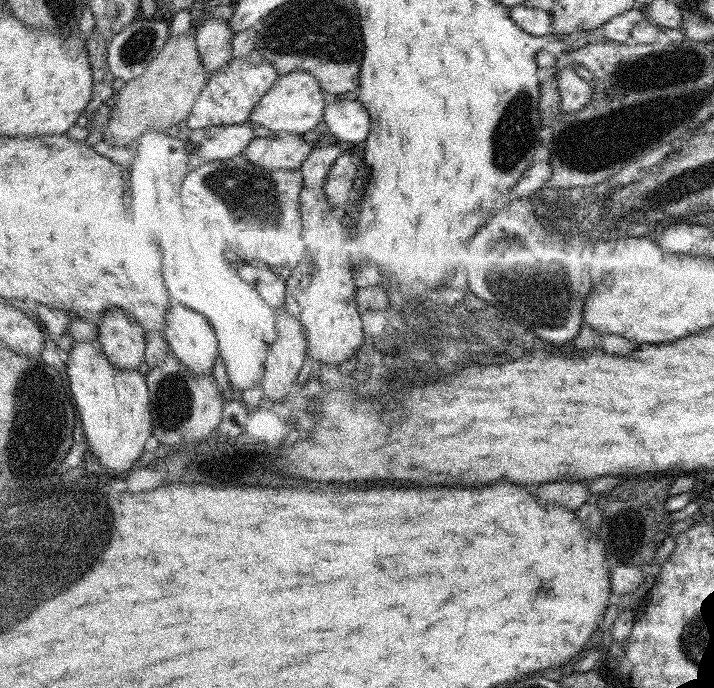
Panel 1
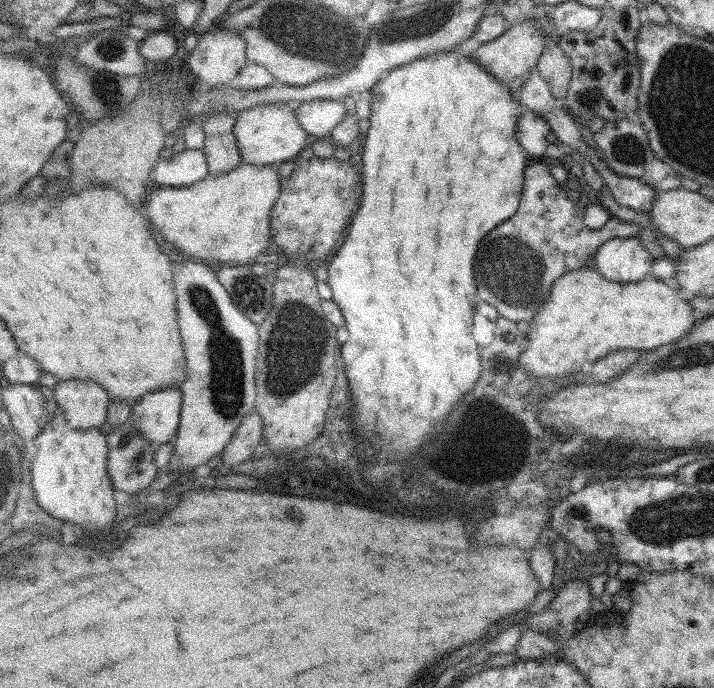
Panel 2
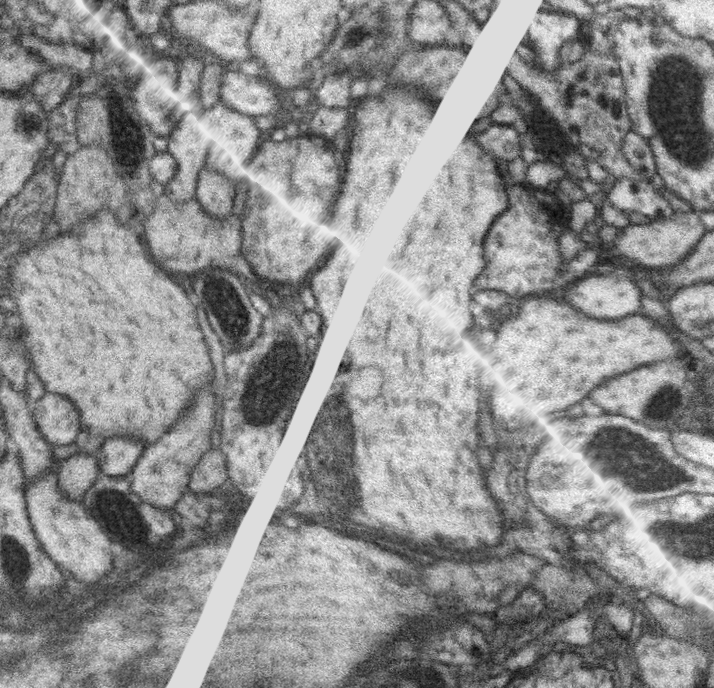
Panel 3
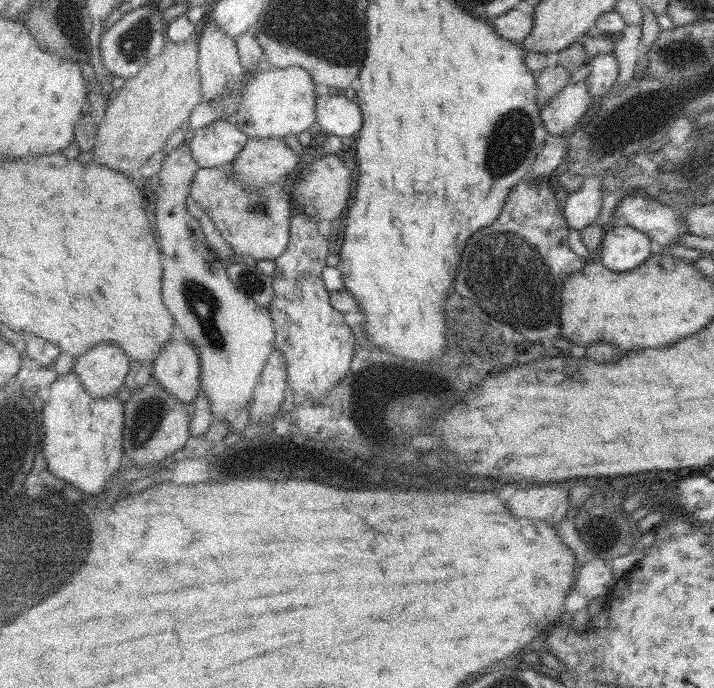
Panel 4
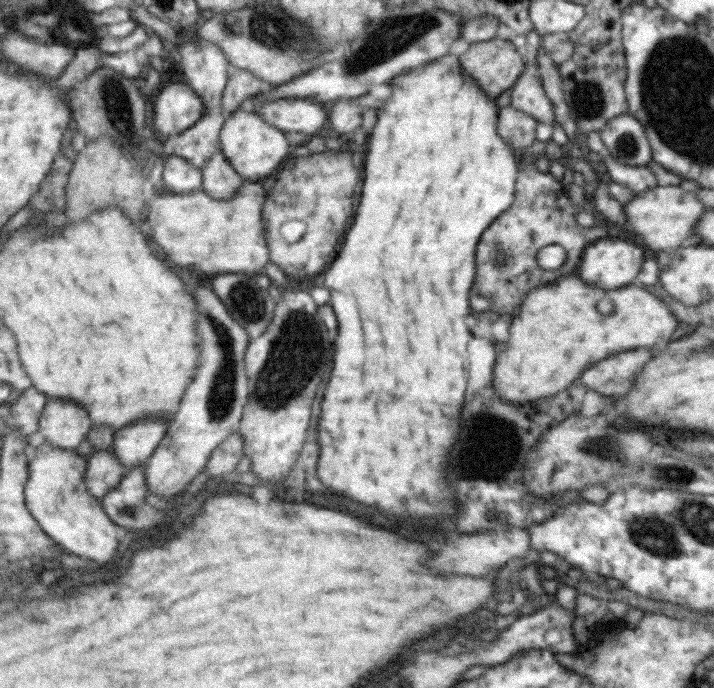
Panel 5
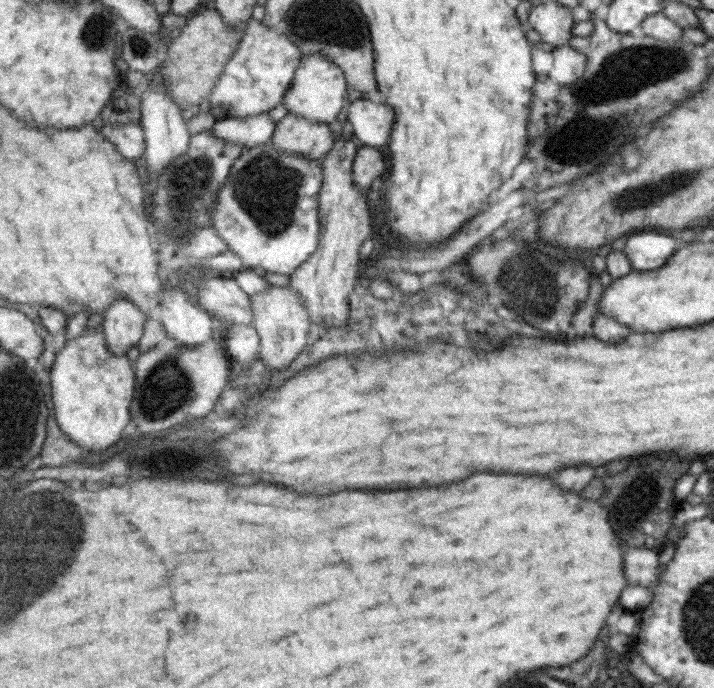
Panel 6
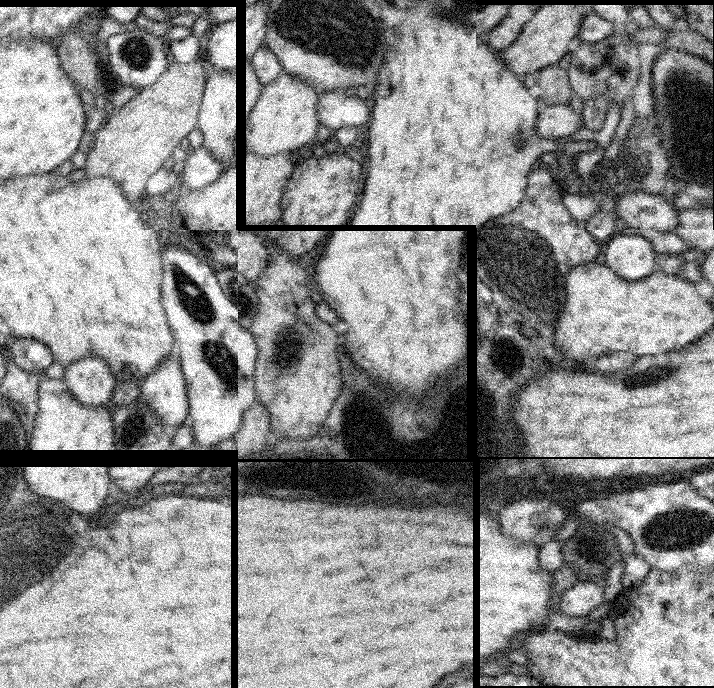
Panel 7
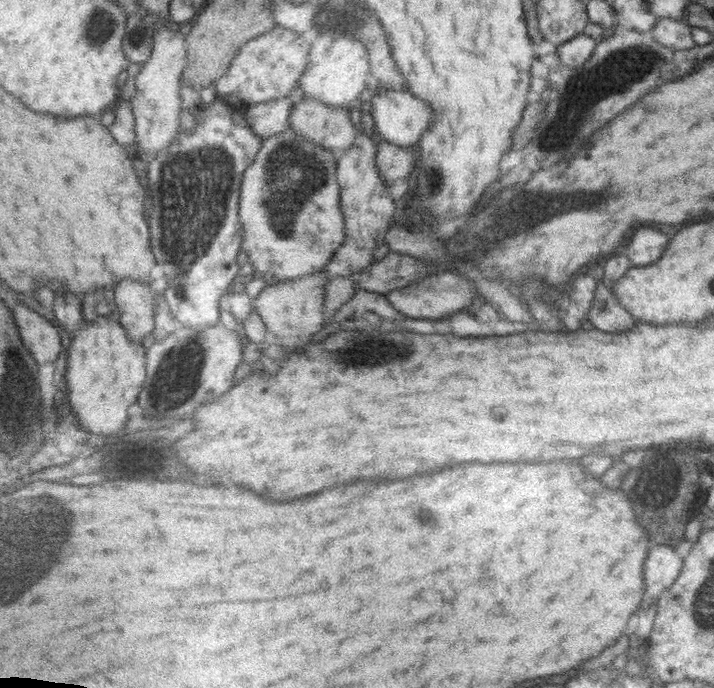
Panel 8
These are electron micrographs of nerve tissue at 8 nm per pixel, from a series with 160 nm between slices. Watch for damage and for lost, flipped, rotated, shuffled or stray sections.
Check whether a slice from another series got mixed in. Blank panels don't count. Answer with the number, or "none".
none

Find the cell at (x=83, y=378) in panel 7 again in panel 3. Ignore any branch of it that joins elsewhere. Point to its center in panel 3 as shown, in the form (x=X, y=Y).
(x=60, y=421)

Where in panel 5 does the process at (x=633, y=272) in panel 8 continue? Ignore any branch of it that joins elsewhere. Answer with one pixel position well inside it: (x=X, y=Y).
(x=557, y=336)

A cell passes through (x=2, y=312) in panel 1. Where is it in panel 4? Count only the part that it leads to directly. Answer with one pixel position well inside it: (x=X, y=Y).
(x=2, y=362)

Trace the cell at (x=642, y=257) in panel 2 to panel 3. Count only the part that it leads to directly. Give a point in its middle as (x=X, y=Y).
(x=611, y=298)

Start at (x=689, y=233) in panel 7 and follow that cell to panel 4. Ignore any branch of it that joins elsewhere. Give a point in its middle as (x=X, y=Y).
(x=710, y=220)

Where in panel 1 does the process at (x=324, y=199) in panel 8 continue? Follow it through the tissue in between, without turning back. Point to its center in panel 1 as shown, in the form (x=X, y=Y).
(x=250, y=213)

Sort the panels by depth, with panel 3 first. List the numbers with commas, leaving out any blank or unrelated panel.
3, 5, 2, 7, 4, 1, 6, 8

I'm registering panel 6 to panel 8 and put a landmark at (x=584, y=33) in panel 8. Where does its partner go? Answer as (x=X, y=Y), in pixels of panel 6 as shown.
(x=581, y=39)

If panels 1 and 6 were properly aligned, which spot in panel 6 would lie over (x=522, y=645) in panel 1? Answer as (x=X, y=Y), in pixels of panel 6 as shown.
(x=515, y=637)

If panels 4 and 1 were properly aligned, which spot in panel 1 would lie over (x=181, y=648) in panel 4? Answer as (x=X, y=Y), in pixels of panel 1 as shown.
(x=194, y=654)

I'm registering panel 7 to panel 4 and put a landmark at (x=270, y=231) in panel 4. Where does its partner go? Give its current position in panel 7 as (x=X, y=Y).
(x=256, y=248)

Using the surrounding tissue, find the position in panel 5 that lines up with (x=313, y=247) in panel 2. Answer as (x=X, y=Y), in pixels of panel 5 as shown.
(x=312, y=250)

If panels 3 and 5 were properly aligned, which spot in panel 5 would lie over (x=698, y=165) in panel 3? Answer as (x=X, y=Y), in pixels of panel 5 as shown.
(x=688, y=142)

